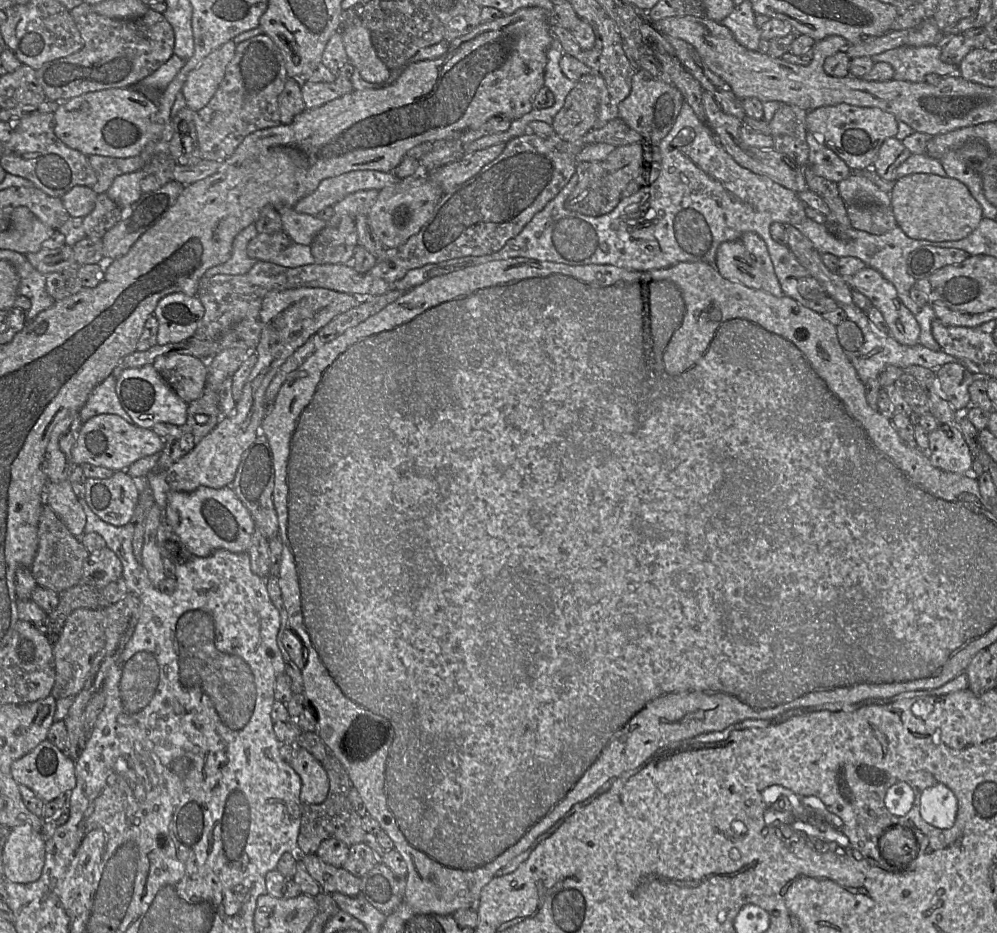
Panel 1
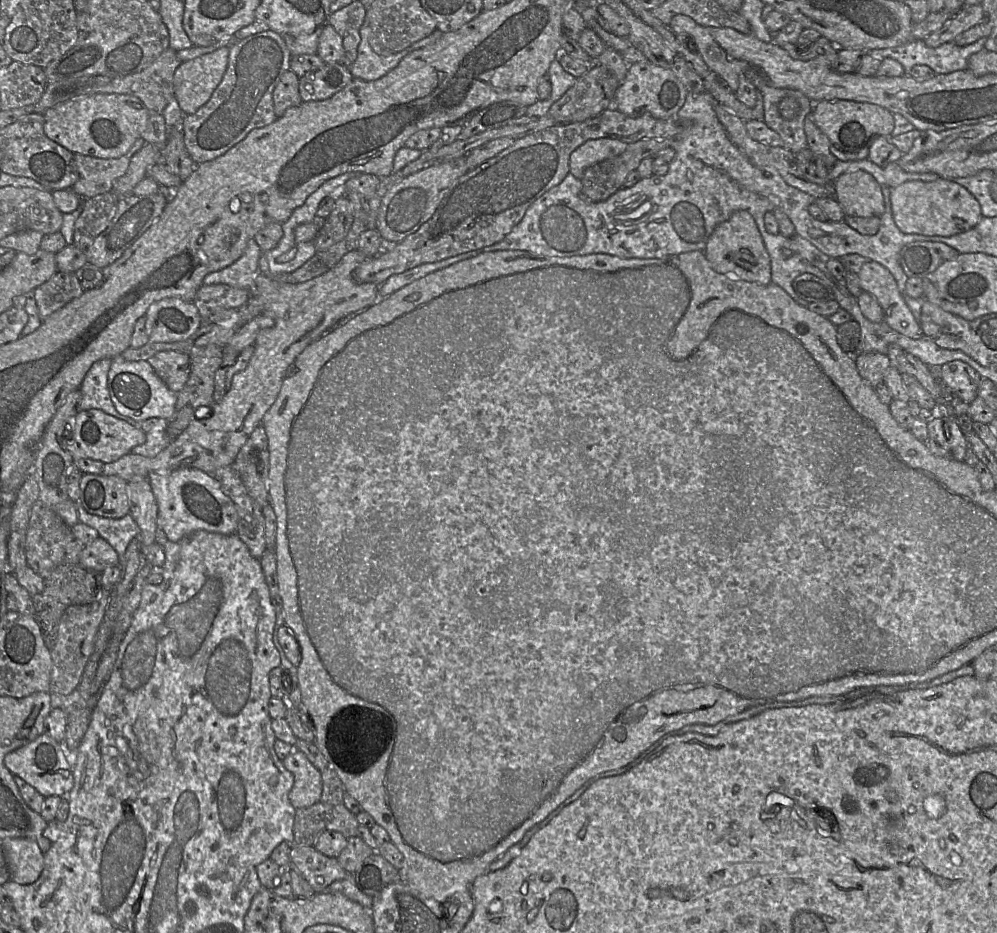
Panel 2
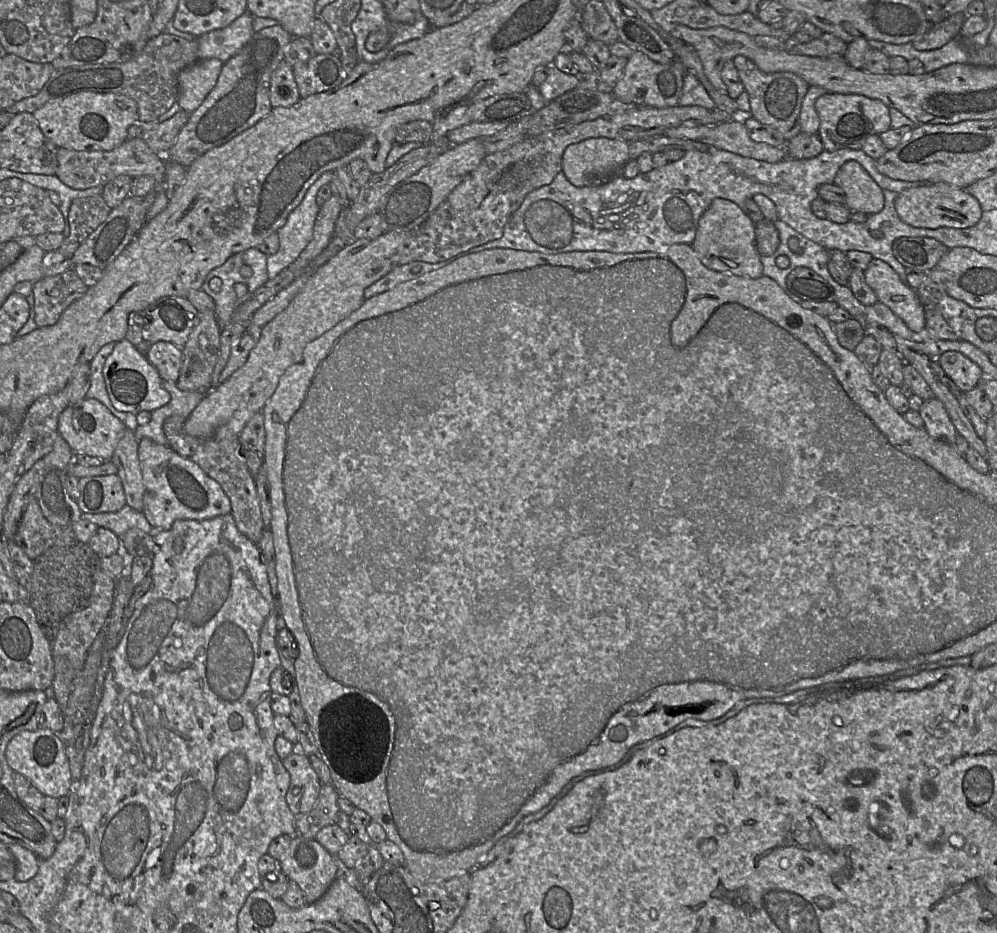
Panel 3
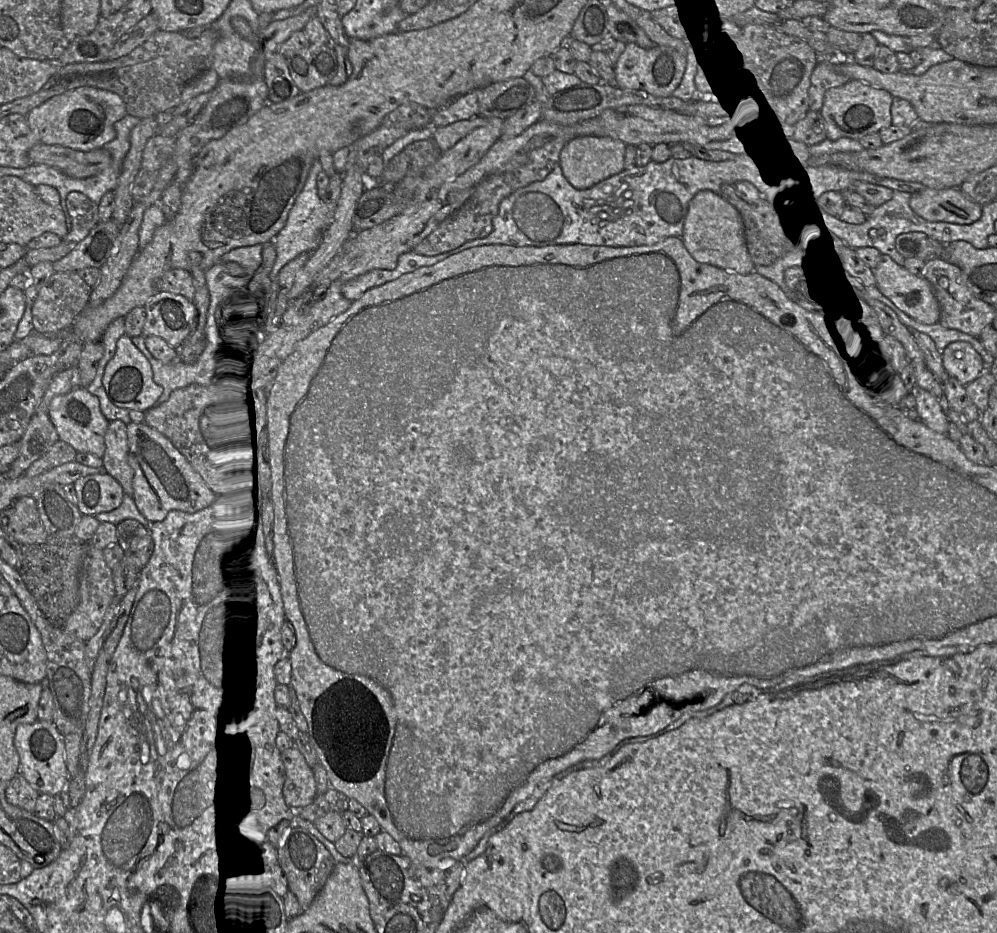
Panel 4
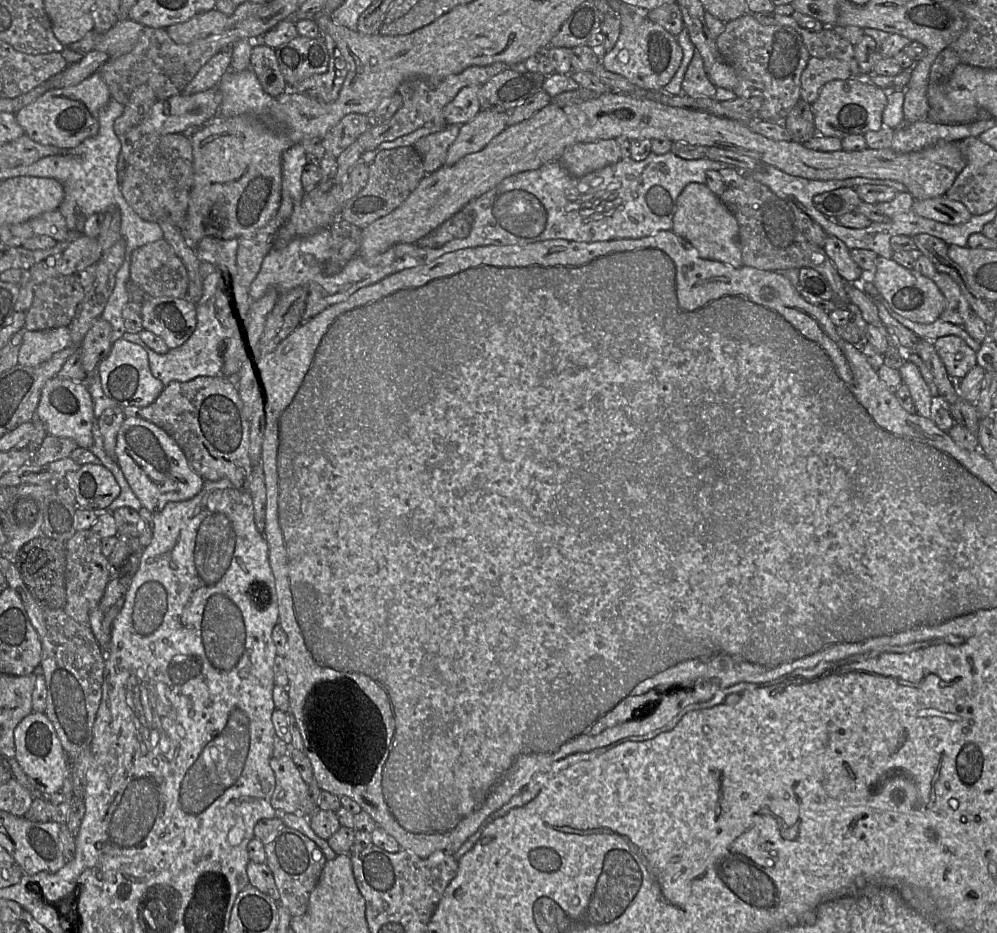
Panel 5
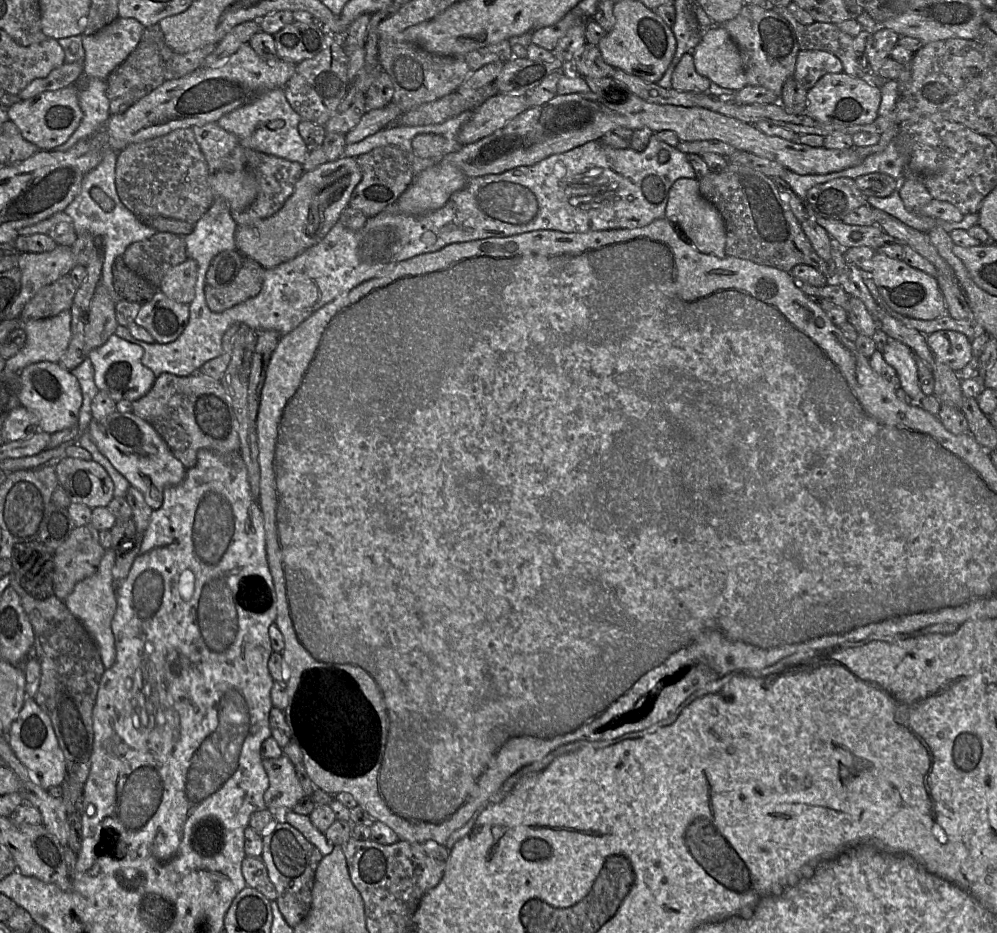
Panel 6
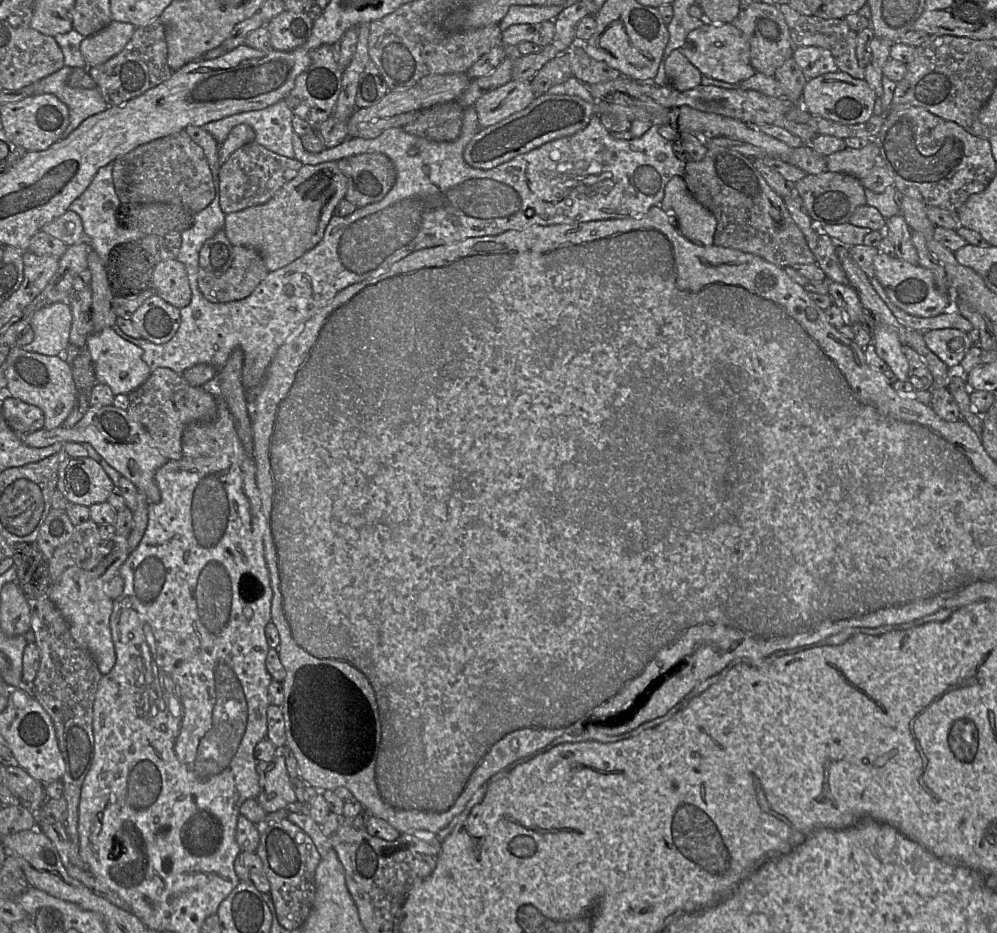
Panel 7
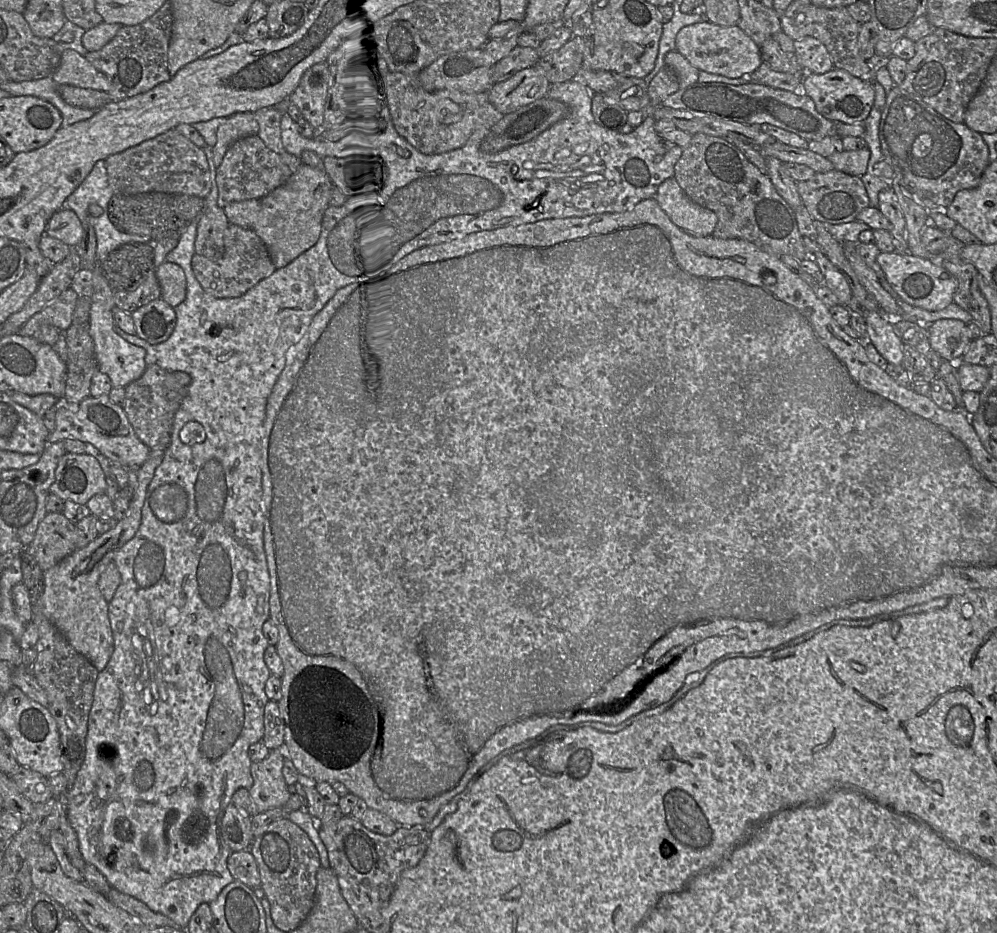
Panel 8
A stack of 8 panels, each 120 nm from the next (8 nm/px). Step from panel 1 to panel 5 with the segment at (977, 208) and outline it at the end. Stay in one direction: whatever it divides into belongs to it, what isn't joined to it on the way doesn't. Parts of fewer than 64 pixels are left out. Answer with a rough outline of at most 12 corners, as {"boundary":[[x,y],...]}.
{"boundary":[[945,194],[914,199],[922,217],[949,225],[972,217],[963,203]]}

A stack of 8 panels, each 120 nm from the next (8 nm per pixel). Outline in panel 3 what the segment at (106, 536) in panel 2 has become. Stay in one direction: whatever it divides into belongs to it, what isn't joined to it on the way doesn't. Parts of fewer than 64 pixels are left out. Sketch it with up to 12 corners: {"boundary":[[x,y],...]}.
{"boundary":[[125,505],[117,512],[81,514],[119,538],[132,528],[150,533],[142,512]]}

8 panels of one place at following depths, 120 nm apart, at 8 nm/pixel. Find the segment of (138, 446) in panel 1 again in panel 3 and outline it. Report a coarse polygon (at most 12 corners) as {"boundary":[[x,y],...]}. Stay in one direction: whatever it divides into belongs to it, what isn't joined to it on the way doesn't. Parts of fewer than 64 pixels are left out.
{"boundary":[[98,400],[68,405],[59,435],[110,461],[126,426]]}

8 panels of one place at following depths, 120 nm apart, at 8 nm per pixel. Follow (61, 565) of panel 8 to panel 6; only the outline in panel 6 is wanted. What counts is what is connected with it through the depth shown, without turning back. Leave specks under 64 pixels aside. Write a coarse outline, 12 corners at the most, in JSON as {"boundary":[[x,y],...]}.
{"boundary":[[107,549],[64,604],[89,633],[105,670],[116,658],[116,611]]}

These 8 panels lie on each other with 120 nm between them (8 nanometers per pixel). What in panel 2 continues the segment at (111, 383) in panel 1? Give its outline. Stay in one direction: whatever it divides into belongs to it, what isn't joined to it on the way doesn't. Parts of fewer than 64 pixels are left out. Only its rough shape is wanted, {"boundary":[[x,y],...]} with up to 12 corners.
{"boundary":[[111,359],[95,362],[80,387],[81,409],[98,409],[130,425],[108,389]]}

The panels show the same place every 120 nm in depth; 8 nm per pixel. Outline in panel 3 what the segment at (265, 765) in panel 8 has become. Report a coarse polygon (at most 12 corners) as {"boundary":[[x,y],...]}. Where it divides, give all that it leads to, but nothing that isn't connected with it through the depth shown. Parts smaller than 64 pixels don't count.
{"boundary":[[308,756],[281,761],[290,775],[286,802],[294,815],[317,803],[322,783]]}

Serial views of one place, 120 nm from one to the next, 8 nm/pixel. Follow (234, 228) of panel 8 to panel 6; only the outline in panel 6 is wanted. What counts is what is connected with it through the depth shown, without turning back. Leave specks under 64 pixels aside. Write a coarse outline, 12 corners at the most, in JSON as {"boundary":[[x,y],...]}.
{"boundary":[[244,257],[232,283],[205,285],[220,313],[259,294],[265,269]]}

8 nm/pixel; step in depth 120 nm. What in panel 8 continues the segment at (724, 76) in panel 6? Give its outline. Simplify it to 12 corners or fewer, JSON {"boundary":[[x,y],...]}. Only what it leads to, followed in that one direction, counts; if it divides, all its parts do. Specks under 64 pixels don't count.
{"boundary":[[738,25],[680,29],[675,50],[699,71],[728,78],[763,62]]}

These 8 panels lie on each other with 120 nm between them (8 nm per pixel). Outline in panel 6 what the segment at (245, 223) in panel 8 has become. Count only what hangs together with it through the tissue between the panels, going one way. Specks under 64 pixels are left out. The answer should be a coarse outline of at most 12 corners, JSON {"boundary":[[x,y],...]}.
{"boundary":[[356,158],[304,172],[277,213],[236,226],[236,250],[274,268],[319,243],[361,179]]}

